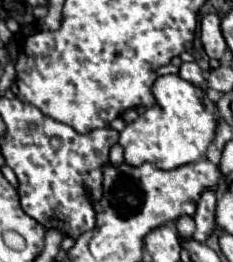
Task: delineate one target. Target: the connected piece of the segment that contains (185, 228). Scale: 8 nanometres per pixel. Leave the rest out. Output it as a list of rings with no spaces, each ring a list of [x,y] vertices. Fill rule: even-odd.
[[[180,217],[180,219],[176,221],[176,229],[178,229],[180,237],[190,239],[190,237],[194,235],[194,231],[196,231],[196,223],[194,223],[192,217]]]

